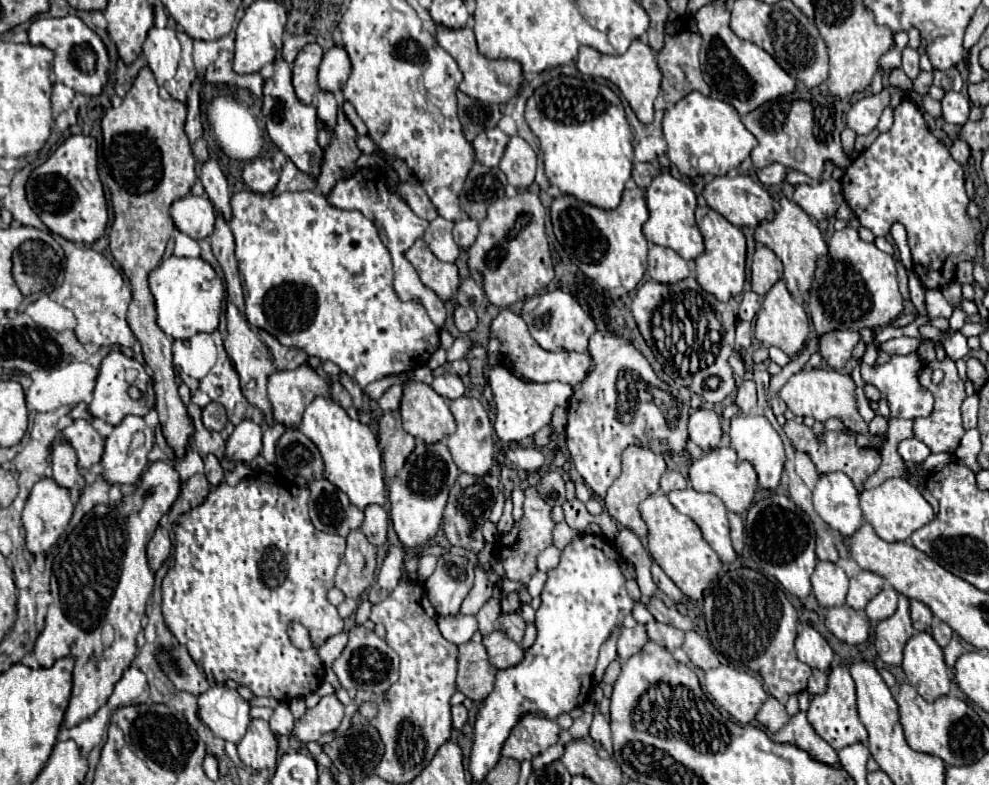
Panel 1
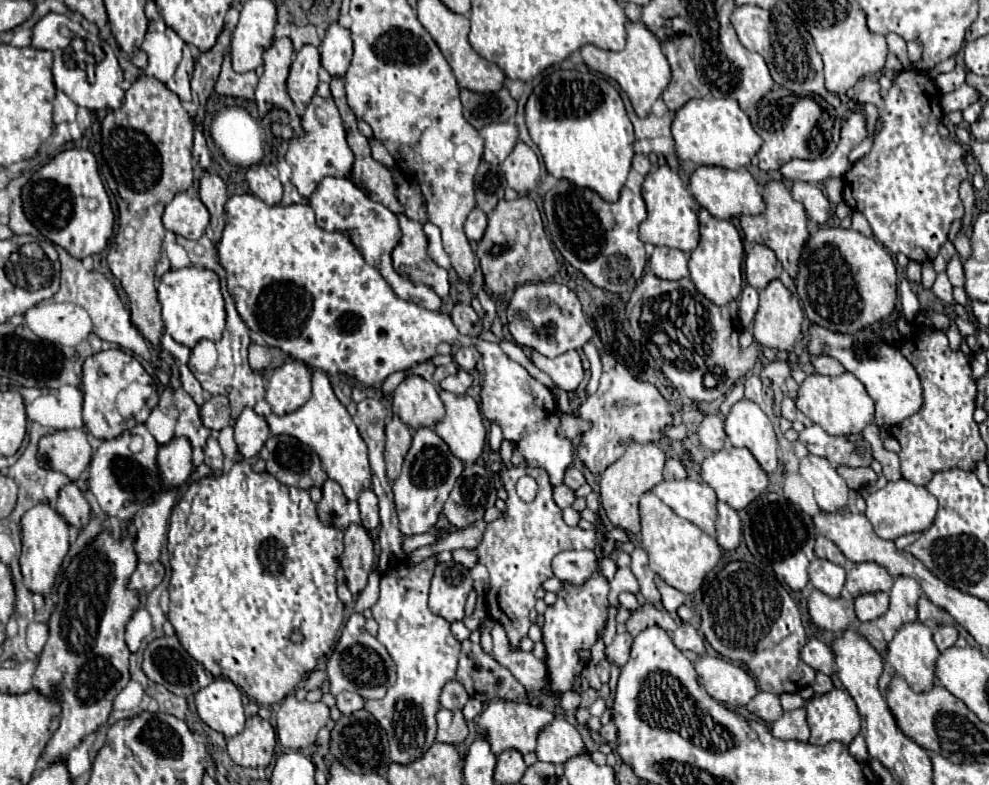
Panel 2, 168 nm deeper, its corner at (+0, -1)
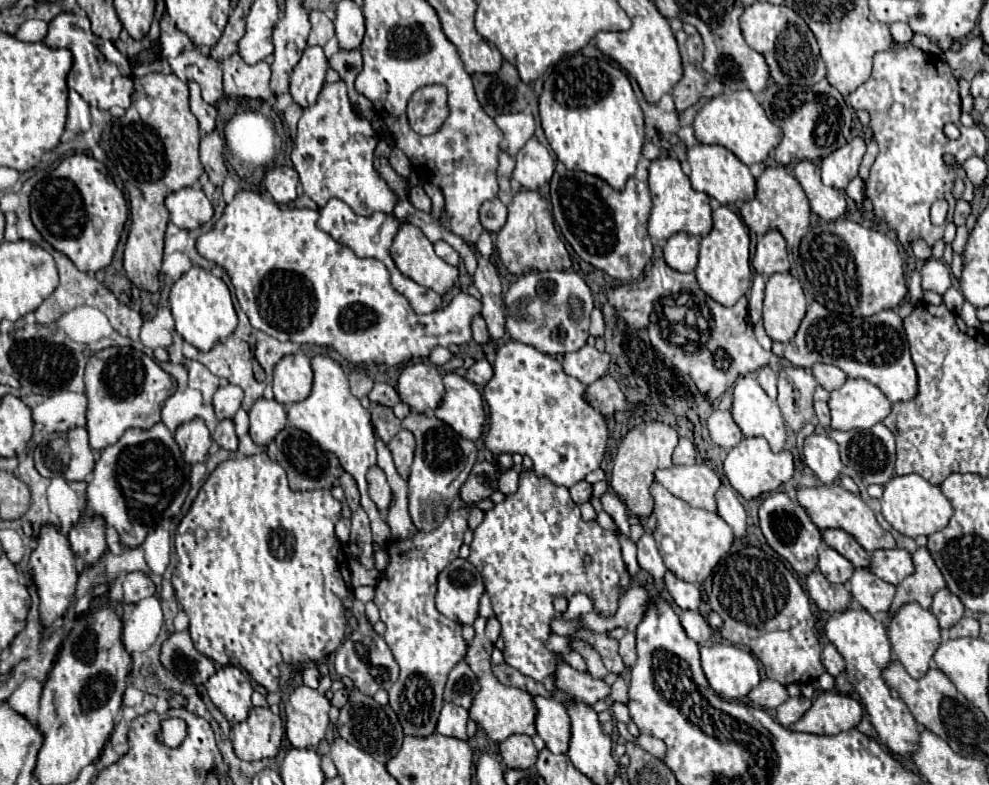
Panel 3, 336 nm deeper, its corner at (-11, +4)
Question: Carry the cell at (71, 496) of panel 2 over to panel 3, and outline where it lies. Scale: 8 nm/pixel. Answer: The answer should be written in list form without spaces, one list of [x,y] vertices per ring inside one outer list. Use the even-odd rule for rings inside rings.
[[[82,517],[74,529],[68,533],[70,547],[84,565],[94,565],[108,549],[104,535],[104,521],[100,517]]]

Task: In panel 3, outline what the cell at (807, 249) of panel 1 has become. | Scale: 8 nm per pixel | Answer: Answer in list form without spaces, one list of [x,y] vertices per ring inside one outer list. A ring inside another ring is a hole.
[[[766,167],[756,179],[756,195],[740,207],[740,215],[748,229],[756,235],[764,235],[770,229],[778,229],[788,247],[794,249],[810,229],[810,205],[800,183],[784,167]]]

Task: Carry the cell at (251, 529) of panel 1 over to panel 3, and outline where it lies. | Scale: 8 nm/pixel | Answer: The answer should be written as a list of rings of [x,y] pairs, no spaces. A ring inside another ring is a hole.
[[[266,453],[222,461],[210,473],[206,483],[202,485],[196,501],[192,503],[190,511],[180,521],[180,525],[176,529],[176,537],[174,537],[178,561],[176,561],[176,569],[174,569],[174,575],[172,575],[172,585],[174,585],[174,591],[176,591],[178,603],[182,605],[186,615],[190,617],[190,635],[192,635],[194,647],[202,655],[214,659],[220,665],[238,665],[238,667],[246,669],[248,675],[256,683],[264,685],[270,693],[278,691],[278,679],[280,679],[278,665],[280,663],[290,665],[292,671],[298,673],[304,663],[322,661],[324,657],[334,653],[342,645],[344,635],[346,635],[346,609],[342,607],[342,599],[352,593],[348,561],[346,561],[342,545],[340,545],[340,541],[336,539],[336,533],[334,533],[334,525],[342,517],[340,509],[342,509],[340,503],[332,497],[332,493],[328,489],[290,491],[288,481],[286,481],[286,471],[276,461],[272,461]]]

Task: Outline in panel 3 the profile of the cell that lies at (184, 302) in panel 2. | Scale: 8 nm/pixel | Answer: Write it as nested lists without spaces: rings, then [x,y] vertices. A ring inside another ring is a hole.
[[[192,267],[184,273],[170,291],[170,307],[176,319],[176,331],[182,339],[194,345],[198,351],[210,351],[216,343],[224,341],[238,325],[238,317],[232,305],[230,289],[212,273],[206,273],[200,267]]]

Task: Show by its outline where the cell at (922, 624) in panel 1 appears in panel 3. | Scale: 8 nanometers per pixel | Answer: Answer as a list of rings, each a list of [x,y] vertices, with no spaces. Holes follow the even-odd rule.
[[[944,587],[934,595],[934,603],[932,603],[930,611],[936,615],[940,629],[946,633],[952,625],[956,625],[962,619],[964,605],[960,603],[960,599],[954,593],[950,593],[950,589]]]

